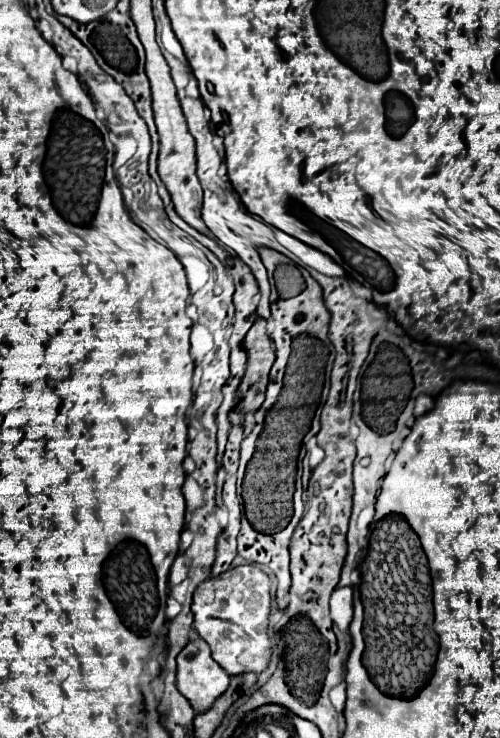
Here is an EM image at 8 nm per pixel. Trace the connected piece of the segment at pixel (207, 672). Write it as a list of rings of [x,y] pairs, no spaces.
[[[192,634],[176,662],[176,686],[196,712],[208,710],[230,684],[230,676],[218,666],[218,662],[214,662],[210,646],[198,634]]]

